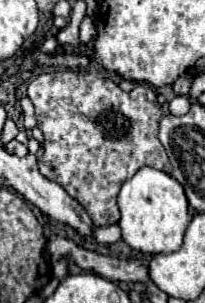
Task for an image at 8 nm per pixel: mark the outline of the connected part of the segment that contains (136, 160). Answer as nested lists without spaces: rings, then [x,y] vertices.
[[[58,70],[58,72],[46,72],[46,74],[40,74],[36,78],[32,78],[28,82],[28,98],[32,100],[34,104],[34,110],[36,110],[36,120],[38,120],[38,128],[42,130],[44,134],[44,154],[42,158],[38,160],[38,168],[40,168],[40,174],[56,184],[60,184],[88,214],[90,218],[94,220],[96,226],[100,228],[106,228],[106,226],[112,226],[112,224],[118,224],[120,220],[120,212],[118,212],[118,206],[116,206],[116,196],[120,192],[120,186],[132,178],[140,168],[144,166],[150,166],[150,168],[156,168],[156,170],[162,170],[166,174],[172,172],[172,166],[168,162],[168,156],[166,156],[166,150],[164,146],[160,144],[158,140],[158,124],[160,124],[160,106],[156,104],[156,94],[152,92],[152,88],[148,88],[146,84],[136,84],[136,88],[132,92],[124,92],[118,88],[118,84],[114,84],[110,78],[104,78],[100,72],[74,72],[74,70]]]

